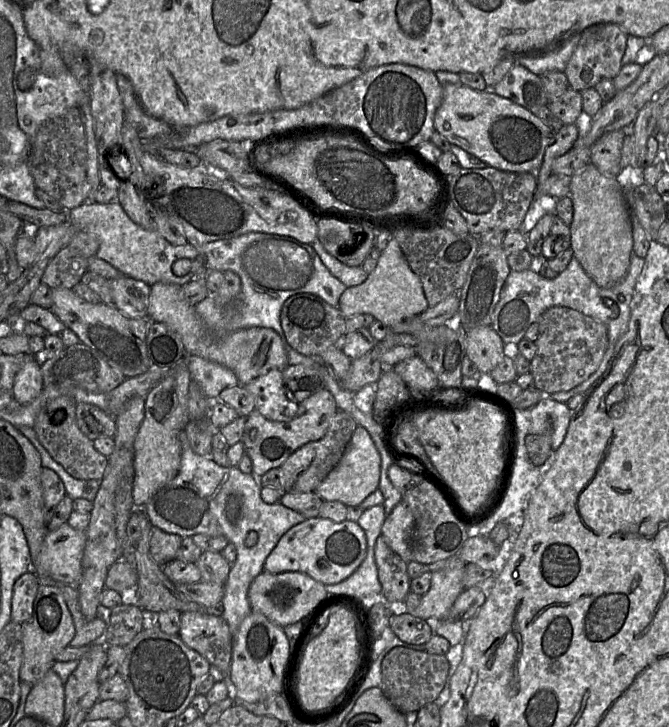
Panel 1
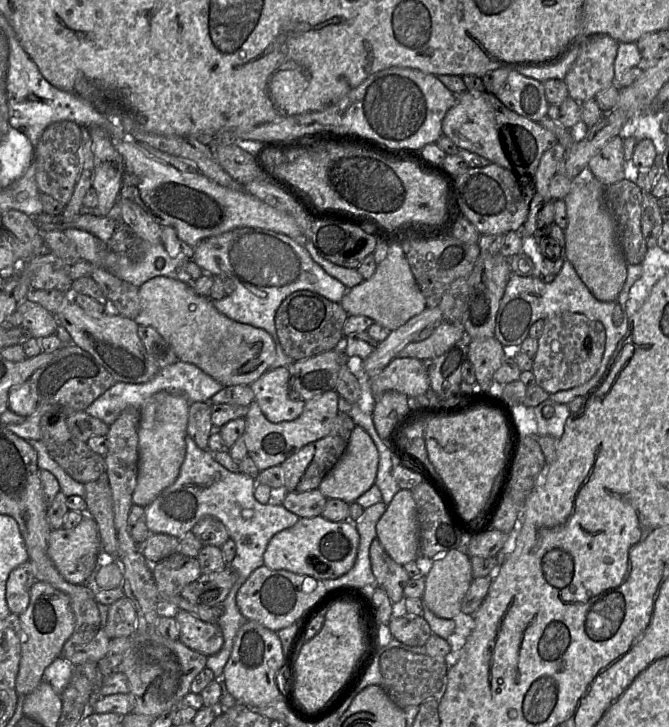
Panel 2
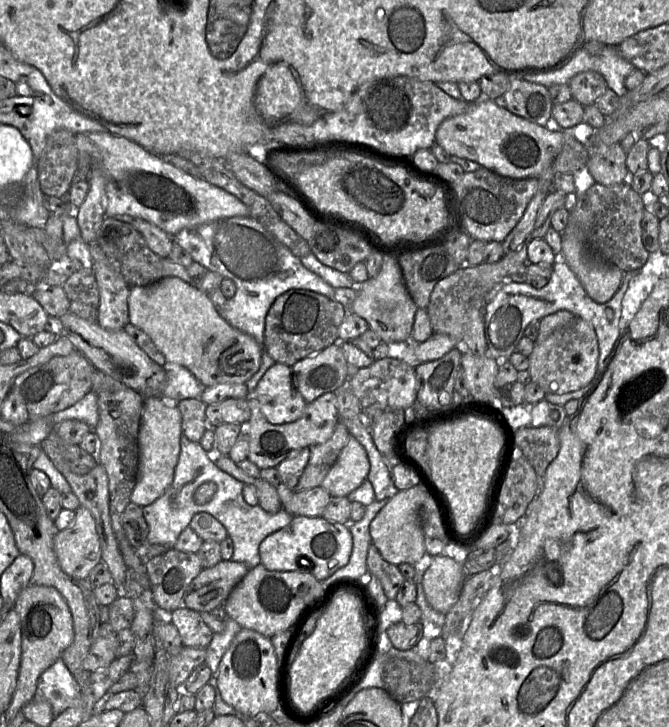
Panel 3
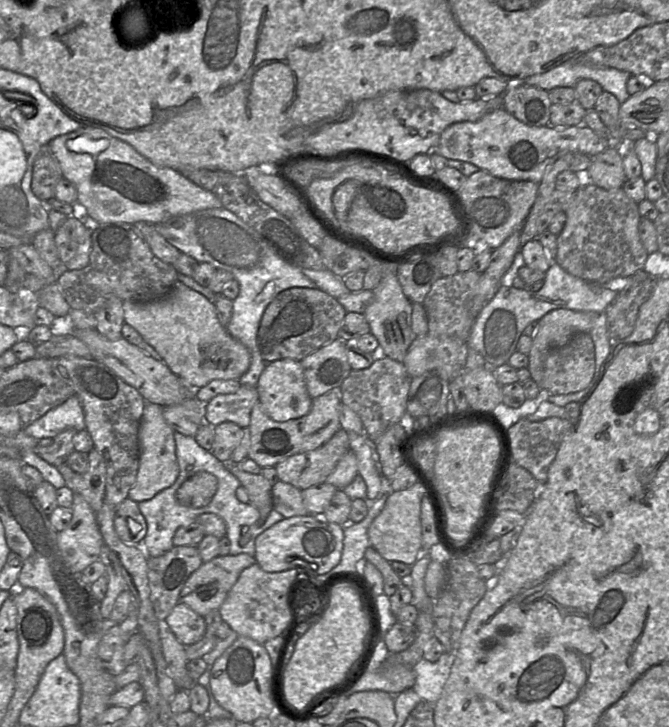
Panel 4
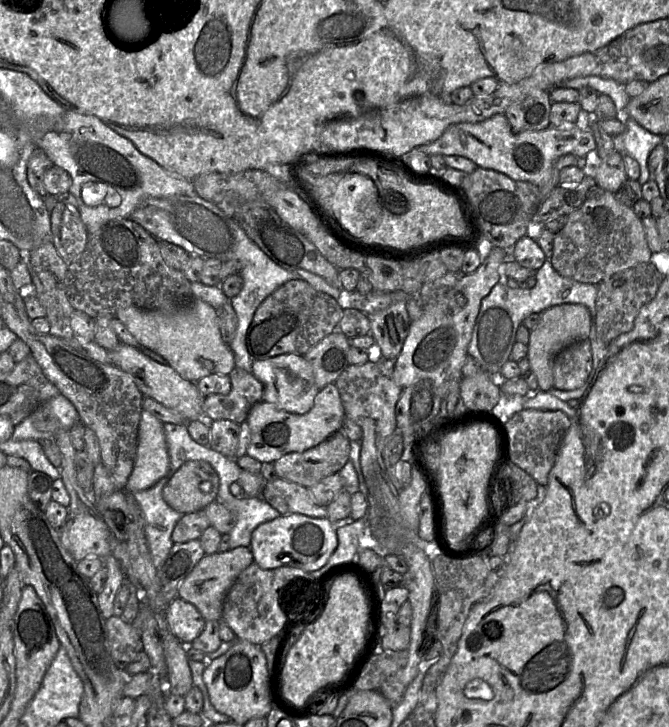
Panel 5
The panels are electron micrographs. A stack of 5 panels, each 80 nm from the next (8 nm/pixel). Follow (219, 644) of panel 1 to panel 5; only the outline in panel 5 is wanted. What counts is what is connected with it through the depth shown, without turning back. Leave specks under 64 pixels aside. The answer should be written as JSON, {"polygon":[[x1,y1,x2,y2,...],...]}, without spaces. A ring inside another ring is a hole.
{"polygon":[[179,597,170,603,166,612,167,631,183,645,190,645,199,636,205,622,194,605]]}

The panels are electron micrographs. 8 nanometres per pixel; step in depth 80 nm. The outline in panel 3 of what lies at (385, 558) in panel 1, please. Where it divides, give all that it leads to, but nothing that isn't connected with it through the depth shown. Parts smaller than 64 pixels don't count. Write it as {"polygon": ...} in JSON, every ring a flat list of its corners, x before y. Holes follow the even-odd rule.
{"polygon":[[372,543,368,546,366,564,368,575,373,575,380,581,385,596,389,600,395,600,400,587,405,581,397,565,385,561]]}

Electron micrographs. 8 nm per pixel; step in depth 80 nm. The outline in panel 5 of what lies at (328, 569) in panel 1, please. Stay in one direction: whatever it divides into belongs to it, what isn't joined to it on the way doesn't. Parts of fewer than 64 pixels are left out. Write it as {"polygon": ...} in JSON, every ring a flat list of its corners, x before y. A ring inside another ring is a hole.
{"polygon":[[302,514,281,515,260,524,251,535,249,549,254,563,270,570,282,566,313,572,321,569,338,545,335,525,328,518,313,518]]}

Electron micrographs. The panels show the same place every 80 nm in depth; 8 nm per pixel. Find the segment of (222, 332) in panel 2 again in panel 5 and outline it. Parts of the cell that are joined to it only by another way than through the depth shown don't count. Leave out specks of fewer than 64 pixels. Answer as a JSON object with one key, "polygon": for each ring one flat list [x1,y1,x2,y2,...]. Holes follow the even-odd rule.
{"polygon":[[200,299,173,310,146,310,128,307,120,309,115,317,144,347,163,357,185,380,197,383,211,374,228,376,235,368,230,347,222,340,216,309]]}

